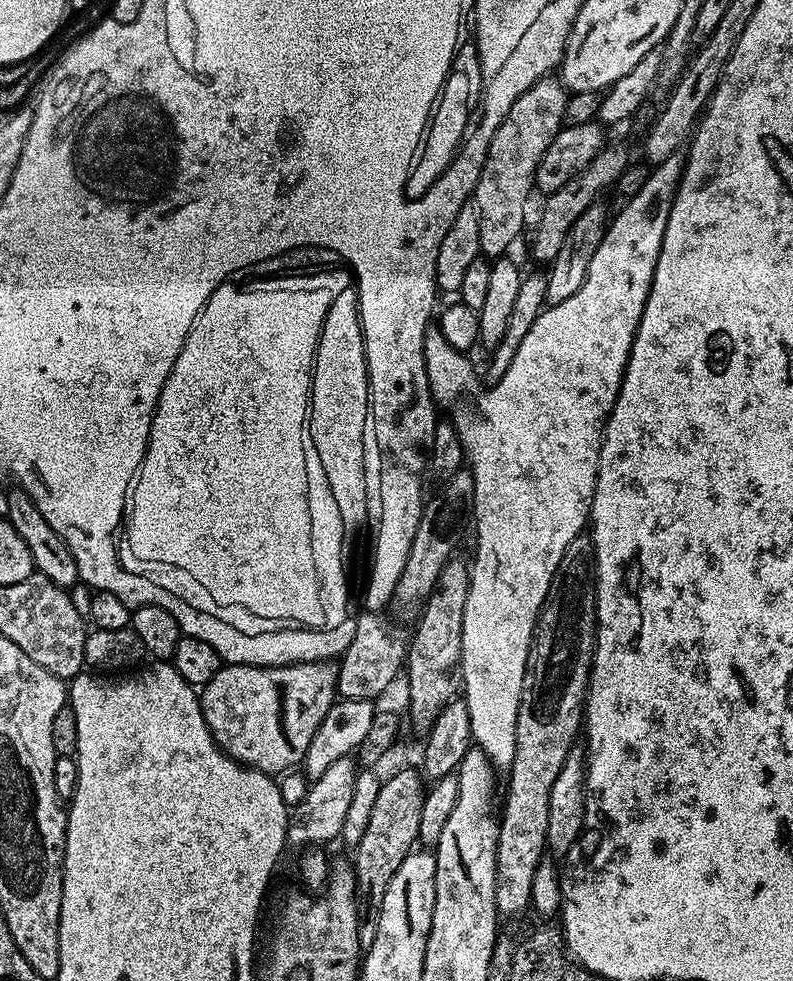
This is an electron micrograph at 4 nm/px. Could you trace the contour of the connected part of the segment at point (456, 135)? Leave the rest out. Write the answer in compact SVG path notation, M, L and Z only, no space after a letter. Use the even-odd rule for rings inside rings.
M467 42L461 46L447 78L444 79L444 88L440 91L436 106L432 110L420 151L404 183L404 195L410 200L422 198L426 190L430 190L430 186L434 186L434 182L438 182L440 175L452 165L470 128L468 115L471 112L473 115L474 109L481 103L485 88L484 69L480 63L481 53L473 44Z

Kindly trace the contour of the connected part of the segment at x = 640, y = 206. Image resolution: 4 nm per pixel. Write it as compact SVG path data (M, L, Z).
M664 166L659 170L653 171L651 175L649 175L648 180L645 181L641 190L639 190L638 194L635 194L634 197L629 199L629 205L626 206L626 208L620 213L611 217L610 223L604 229L604 237L598 246L598 250L594 250L594 258L590 262L590 270L586 270L586 282L582 282L582 286L578 290L578 294L570 294L570 298L566 298L566 302L558 302L557 304L545 307L544 311L540 313L540 316L536 319L534 326L532 327L532 334L526 337L524 340L524 347L522 349L522 364L524 360L524 380L512 380L513 378L499 380L497 384L485 387L485 392L477 398L476 408L480 412L456 412L450 416L450 421L456 428L457 436L461 440L461 446L464 449L467 467L472 469L472 477L474 478L474 494L472 495L472 506L470 512L473 517L476 515L476 557L471 557L470 560L468 593L466 594L466 610L462 614L462 654L460 655L458 676L462 681L462 699L464 701L464 705L466 705L466 707L470 710L470 726L472 727L472 739L475 747L480 748L486 755L488 755L488 759L492 761L493 769L496 770L500 770L500 768L501 770L507 770L512 767L512 763L514 762L514 754L516 753L516 727L518 726L518 706L520 705L520 699L522 698L522 678L524 677L526 662L528 661L528 655L530 654L532 635L536 629L536 619L538 619L540 616L540 607L544 605L544 599L550 590L552 575L554 574L554 570L558 570L558 562L562 562L562 554L566 554L568 543L571 542L575 536L579 536L585 531L586 525L590 520L590 513L592 511L592 495L594 494L596 475L598 474L598 462L600 461L600 443L604 440L604 425L606 423L606 417L611 414L614 402L620 393L620 383L622 382L624 371L628 365L632 343L634 342L636 331L638 330L640 319L642 318L642 310L648 301L650 286L652 285L652 279L654 278L654 270L656 269L656 263L658 262L658 254L662 250L662 238L666 234L666 222L670 218L670 210L672 209L672 203L676 197L675 187L678 183L678 172L677 169L674 170L670 167L671 166Z

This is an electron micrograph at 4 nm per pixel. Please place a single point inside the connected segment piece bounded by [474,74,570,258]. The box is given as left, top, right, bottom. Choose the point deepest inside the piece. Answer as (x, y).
(508, 177)

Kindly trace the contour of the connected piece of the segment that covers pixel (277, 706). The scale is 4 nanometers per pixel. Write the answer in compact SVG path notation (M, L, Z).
M315 660L314 662L302 662L301 664L287 664L286 666L278 666L277 668L259 668L258 666L250 666L249 664L229 664L227 666L221 666L218 674L214 674L214 678L210 678L210 682L203 685L202 691L199 693L199 698L200 705L202 706L202 714L208 723L208 729L212 731L212 736L216 740L217 746L223 752L227 752L233 760L238 760L245 766L257 768L260 772L277 774L276 772L282 771L283 768L288 768L291 764L299 765L303 761L306 750L310 746L310 738L314 738L314 730L318 730L322 718L326 718L326 714L338 699L336 690L337 682L338 667L331 660Z

